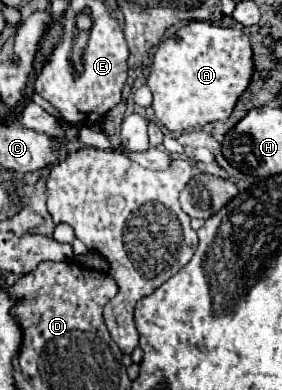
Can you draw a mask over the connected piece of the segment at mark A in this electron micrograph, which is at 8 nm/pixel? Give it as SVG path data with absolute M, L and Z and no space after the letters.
M189 22L187 26L179 28L175 36L165 38L153 56L153 66L147 78L147 86L153 92L153 112L157 120L169 132L183 132L195 126L205 126L215 120L227 120L239 100L239 96L251 84L255 72L253 64L253 48L249 36L243 34L239 28L217 26L211 22Z

